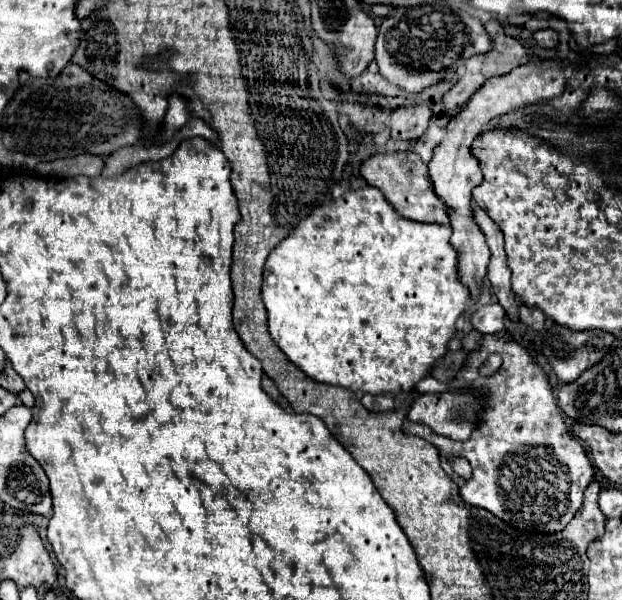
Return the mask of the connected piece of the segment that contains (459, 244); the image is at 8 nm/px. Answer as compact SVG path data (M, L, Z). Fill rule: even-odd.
M543 60L543 62L529 62L525 66L519 66L517 70L511 70L505 76L487 80L469 98L469 102L463 106L463 110L449 122L447 134L441 140L441 144L435 148L435 156L429 162L429 176L433 180L435 192L449 206L449 220L451 220L451 226L453 226L451 246L455 246L455 250L457 250L459 278L471 290L473 302L479 300L481 288L483 288L483 280L487 276L489 248L485 244L485 236L483 236L481 228L473 220L471 204L469 204L471 202L471 190L483 180L483 174L481 174L481 168L479 168L479 160L473 156L471 146L481 136L483 126L489 124L491 118L509 114L509 112L513 112L517 108L523 108L523 106L529 106L529 104L537 104L537 102L561 96L561 92L565 90L566 84L567 78L564 75L561 64L553 62L553 60L549 60L549 66L547 66L547 60Z

